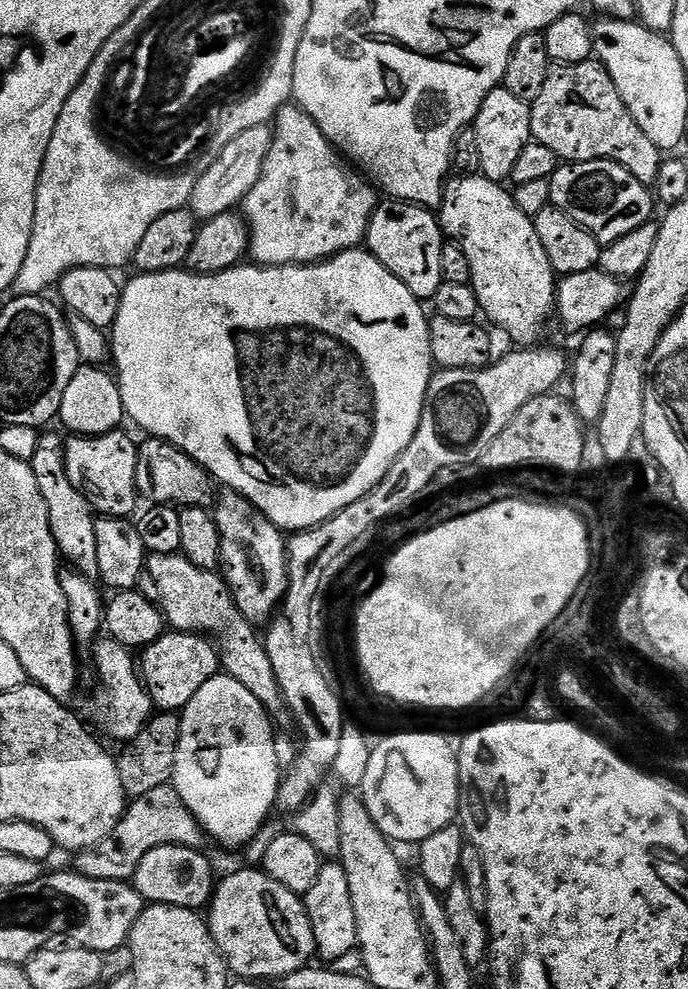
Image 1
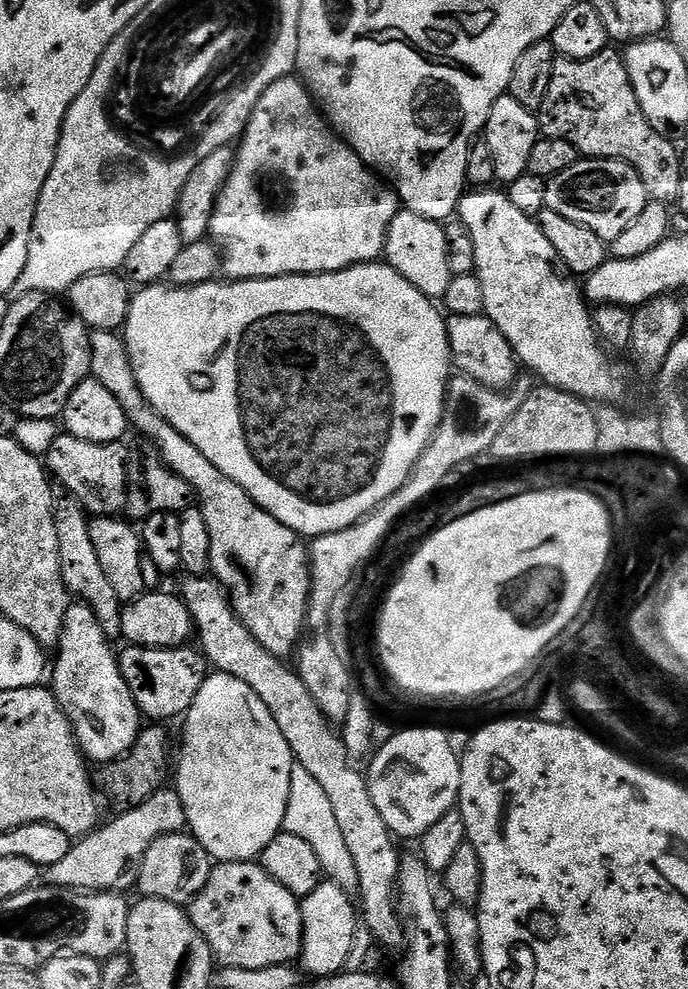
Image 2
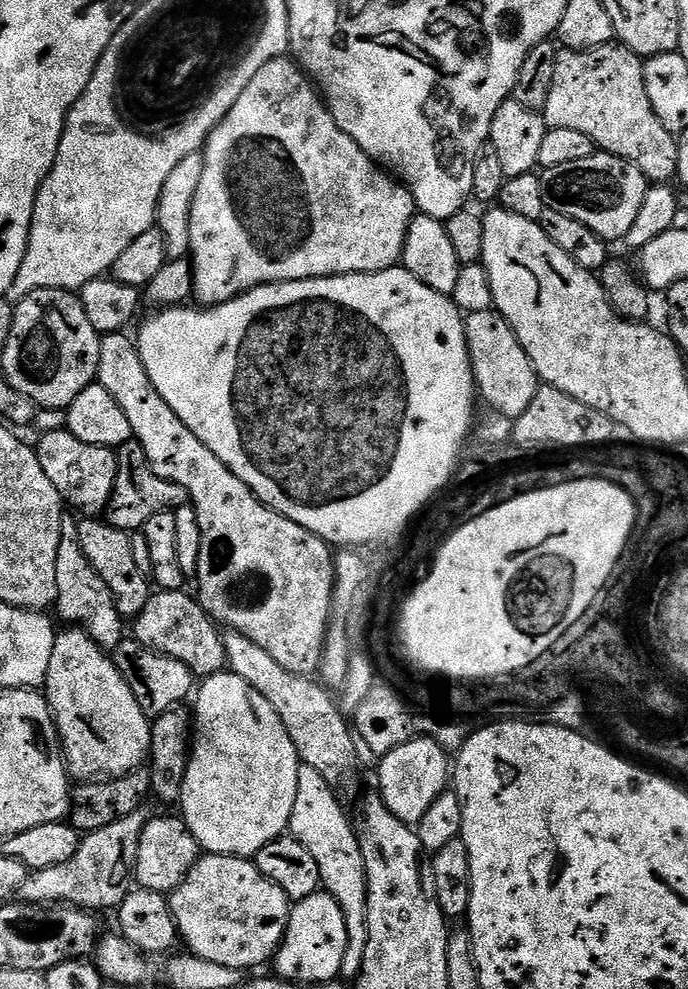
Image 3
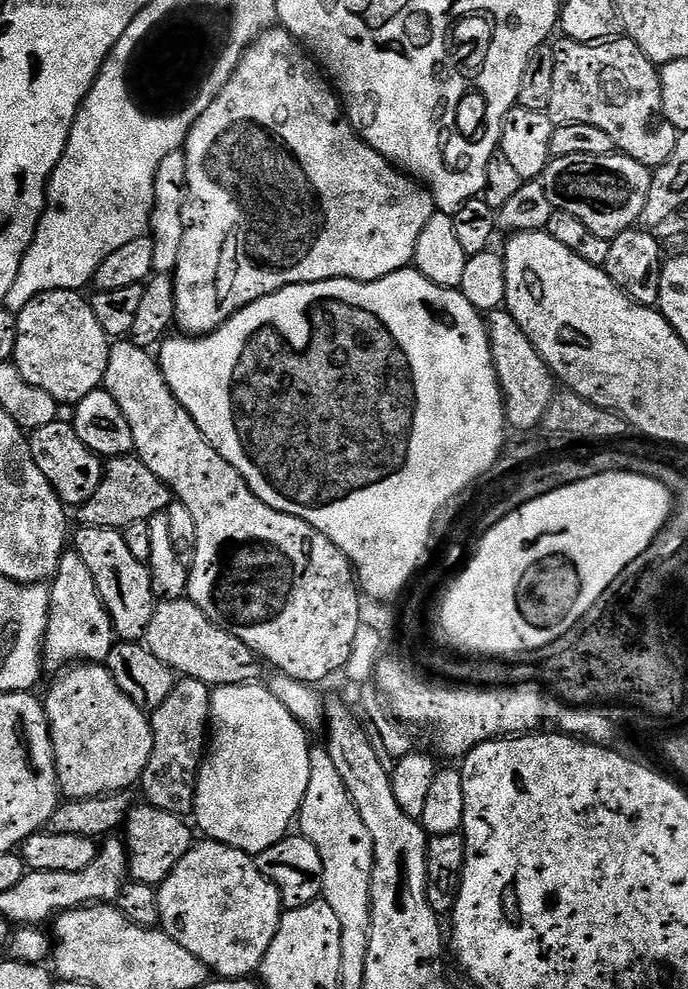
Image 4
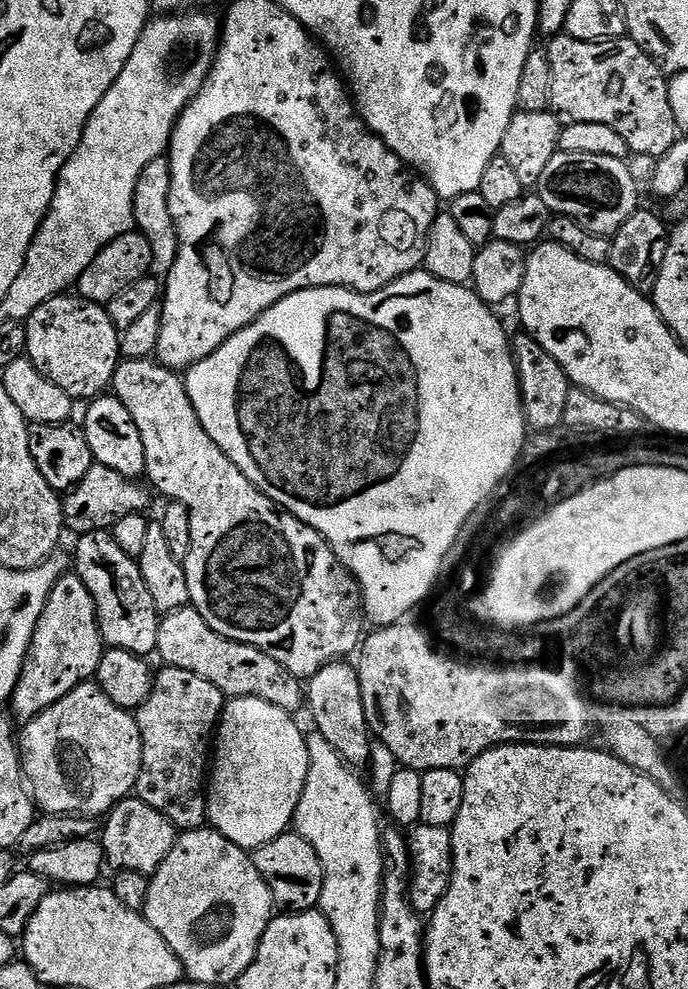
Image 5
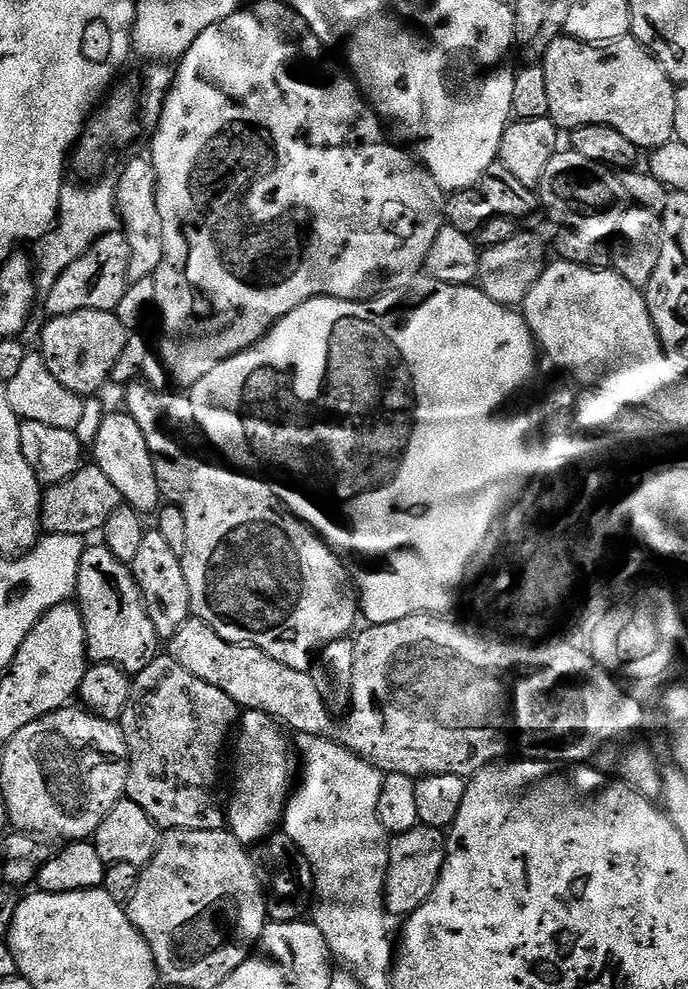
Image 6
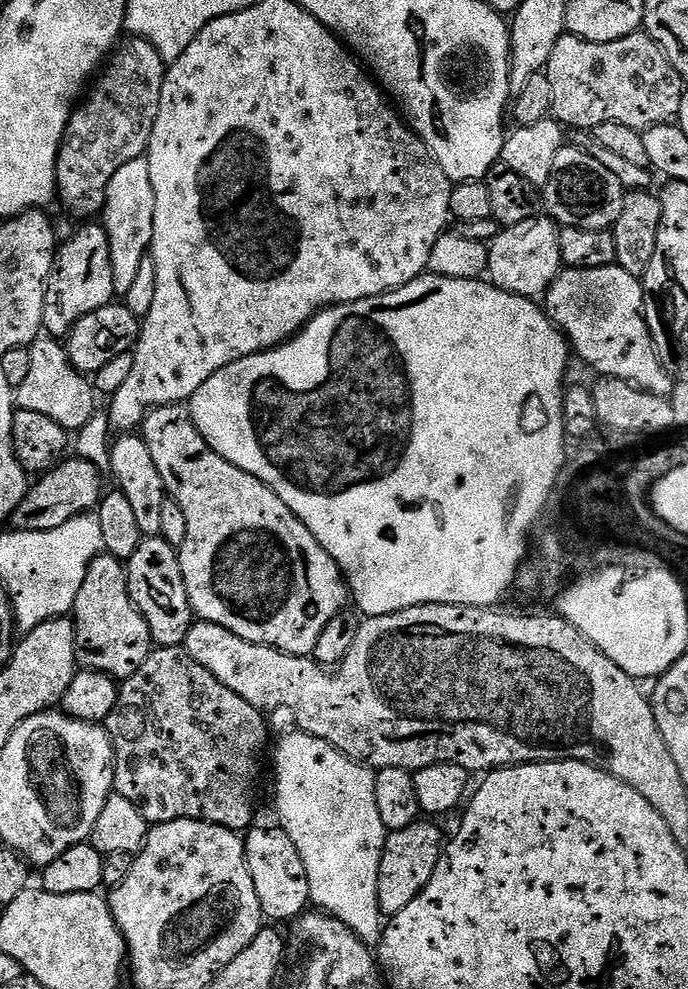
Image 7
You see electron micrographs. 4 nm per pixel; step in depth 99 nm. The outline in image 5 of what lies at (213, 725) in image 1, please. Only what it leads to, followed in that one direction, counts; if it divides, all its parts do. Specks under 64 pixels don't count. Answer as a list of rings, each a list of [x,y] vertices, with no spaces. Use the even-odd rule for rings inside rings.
[[[237,696],[229,699],[220,715],[214,733],[214,759],[210,764],[210,779],[206,784],[208,798],[207,823],[230,842],[245,850],[255,850],[274,838],[283,836],[293,827],[296,807],[308,777],[308,741],[295,724],[293,713],[282,710],[257,696]]]

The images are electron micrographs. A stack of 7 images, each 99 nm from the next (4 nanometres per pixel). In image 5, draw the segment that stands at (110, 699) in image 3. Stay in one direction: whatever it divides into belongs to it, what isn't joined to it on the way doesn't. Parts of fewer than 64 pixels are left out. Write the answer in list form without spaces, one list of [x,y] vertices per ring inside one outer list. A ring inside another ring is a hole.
[[[96,682],[70,690],[66,698],[54,702],[23,728],[18,736],[20,759],[41,813],[72,812],[100,818],[133,795],[142,766],[142,738],[136,717],[115,705]]]

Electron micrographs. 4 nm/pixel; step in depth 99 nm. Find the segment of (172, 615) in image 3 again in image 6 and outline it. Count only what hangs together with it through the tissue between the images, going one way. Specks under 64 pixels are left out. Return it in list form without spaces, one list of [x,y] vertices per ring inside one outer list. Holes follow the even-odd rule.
[[[188,619],[170,637],[170,654],[192,674],[218,686],[241,709],[257,710],[275,716],[279,721],[306,736],[331,733],[332,716],[324,705],[320,688],[307,675],[307,671],[291,668],[270,658],[260,648],[246,644],[229,644],[205,620]]]

